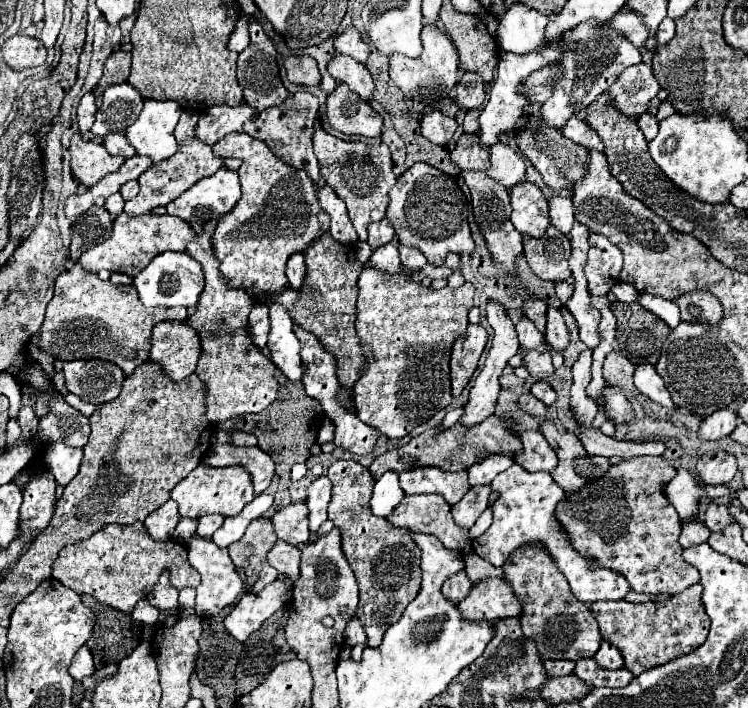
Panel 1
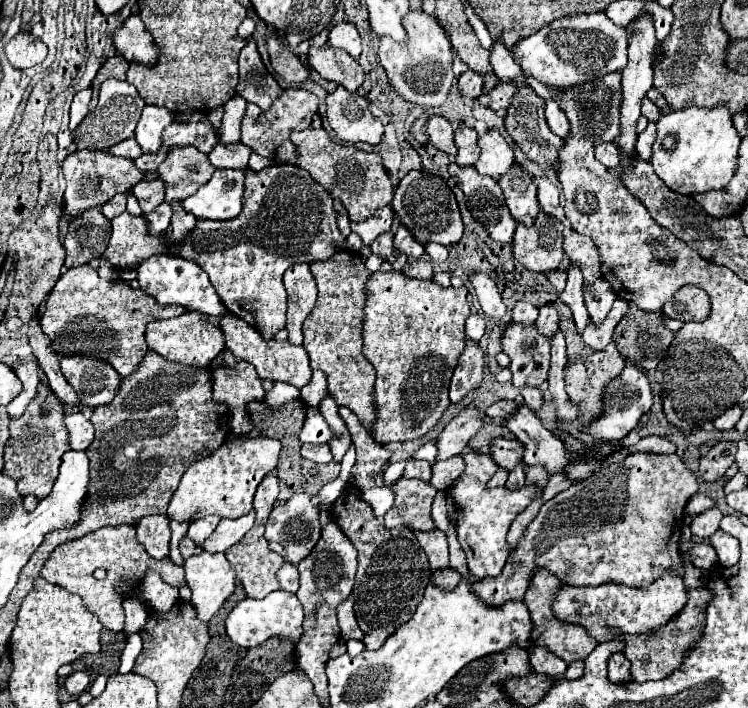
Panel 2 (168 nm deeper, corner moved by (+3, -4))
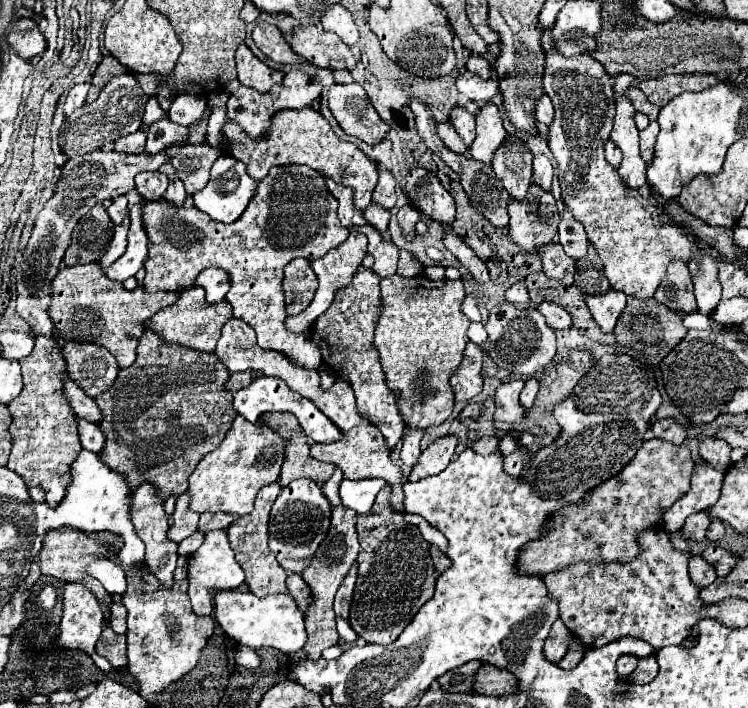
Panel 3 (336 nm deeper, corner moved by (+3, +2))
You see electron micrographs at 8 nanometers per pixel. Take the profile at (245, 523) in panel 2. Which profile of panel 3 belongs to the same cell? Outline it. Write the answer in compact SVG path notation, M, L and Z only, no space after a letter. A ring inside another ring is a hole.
M196 531L194 535L190 535L188 539L184 539L184 541L178 545L178 553L184 555L184 557L188 557L188 555L192 555L192 553L202 545L202 541L204 541L204 533Z

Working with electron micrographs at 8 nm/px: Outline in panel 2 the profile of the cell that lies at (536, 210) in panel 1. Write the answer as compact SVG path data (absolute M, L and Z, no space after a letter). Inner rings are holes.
M514 165L514 169L502 175L498 183L504 191L504 199L512 219L522 225L532 225L540 211L534 179L520 165Z

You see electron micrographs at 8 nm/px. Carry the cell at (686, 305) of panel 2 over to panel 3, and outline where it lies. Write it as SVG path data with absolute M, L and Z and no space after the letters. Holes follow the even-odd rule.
M680 259L670 261L670 267L666 271L666 279L662 279L662 283L658 285L654 299L668 305L670 309L676 309L676 311L694 313L698 309L696 299L694 299L694 291L692 291L690 271L684 261L680 261Z

